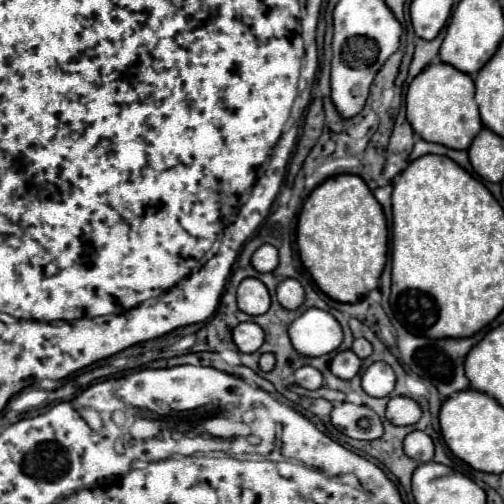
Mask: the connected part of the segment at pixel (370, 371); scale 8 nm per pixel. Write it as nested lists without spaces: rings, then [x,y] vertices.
[[[375,362],[365,370],[361,378],[361,386],[369,396],[375,396],[375,398],[389,396],[395,388],[395,374],[389,364]]]

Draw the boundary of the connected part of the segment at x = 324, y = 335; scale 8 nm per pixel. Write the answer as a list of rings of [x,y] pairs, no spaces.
[[[321,308],[305,310],[289,326],[289,338],[293,348],[309,358],[317,358],[335,352],[343,340],[339,322]]]

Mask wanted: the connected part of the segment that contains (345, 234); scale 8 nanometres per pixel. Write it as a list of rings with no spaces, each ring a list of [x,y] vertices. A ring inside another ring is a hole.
[[[339,174],[319,184],[303,204],[297,224],[297,248],[303,266],[313,276],[315,284],[337,302],[359,302],[367,292],[375,290],[387,260],[387,222],[383,210],[367,184],[355,174]]]

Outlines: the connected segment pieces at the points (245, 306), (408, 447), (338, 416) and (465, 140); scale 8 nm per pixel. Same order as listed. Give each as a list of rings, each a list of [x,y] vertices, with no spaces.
[[[245,278],[237,290],[237,304],[245,314],[257,316],[257,314],[265,314],[269,310],[271,298],[261,280]]]
[[[411,432],[403,442],[405,454],[415,462],[431,462],[433,460],[433,442],[425,432]]]
[[[343,402],[331,410],[331,424],[349,438],[357,440],[375,440],[383,434],[381,420],[371,408],[349,402]]]
[[[449,64],[427,66],[407,90],[407,120],[415,134],[427,142],[443,144],[453,150],[469,150],[469,144],[481,132],[483,124],[475,104],[475,84],[473,78]]]

